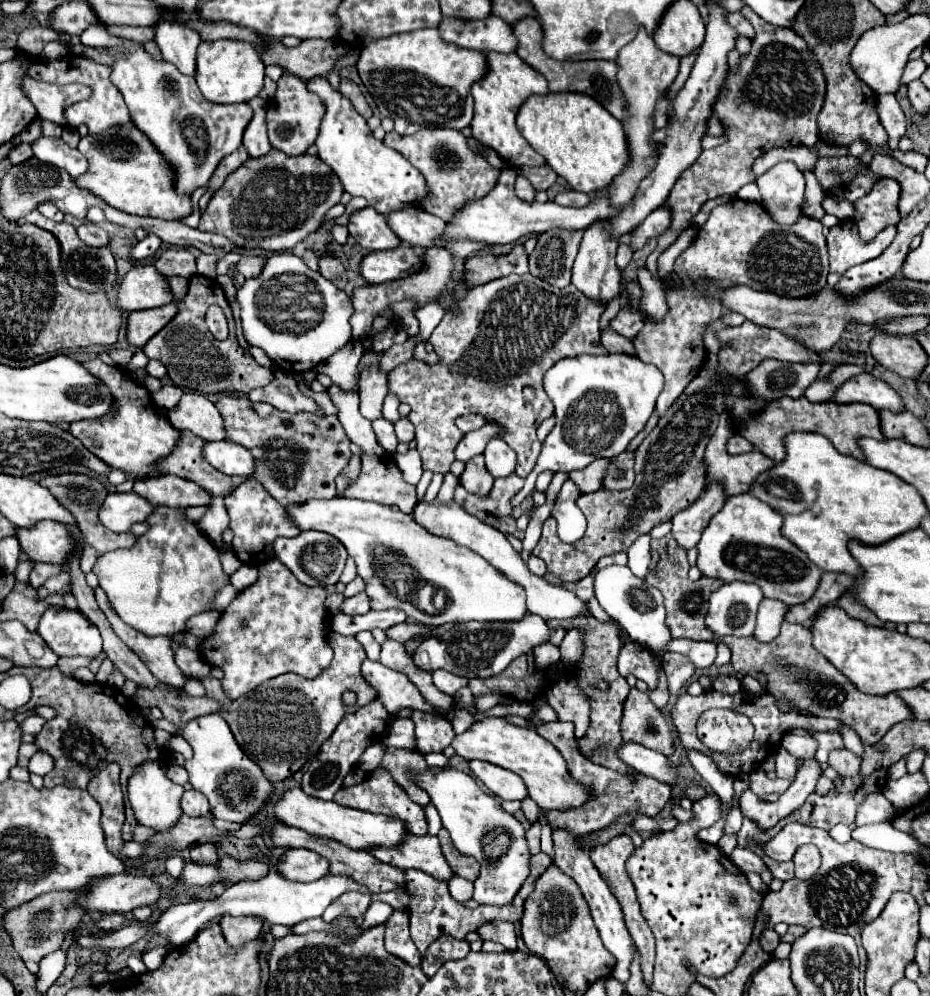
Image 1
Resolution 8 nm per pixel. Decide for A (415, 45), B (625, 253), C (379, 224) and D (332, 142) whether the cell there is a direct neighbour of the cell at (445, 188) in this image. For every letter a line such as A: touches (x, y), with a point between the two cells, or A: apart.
A: touches (425, 129)
B: apart
C: apart
D: touches (411, 164)

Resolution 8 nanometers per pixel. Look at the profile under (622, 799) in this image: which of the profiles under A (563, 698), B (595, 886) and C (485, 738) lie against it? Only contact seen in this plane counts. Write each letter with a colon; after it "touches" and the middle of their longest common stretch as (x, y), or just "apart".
A: touches (571, 722)
B: touches (574, 834)
C: touches (568, 773)

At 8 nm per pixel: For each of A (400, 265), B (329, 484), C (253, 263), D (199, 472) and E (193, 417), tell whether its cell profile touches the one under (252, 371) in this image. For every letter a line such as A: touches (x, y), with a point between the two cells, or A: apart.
A: apart
B: touches (233, 393)
C: apart
D: apart
E: touches (195, 392)

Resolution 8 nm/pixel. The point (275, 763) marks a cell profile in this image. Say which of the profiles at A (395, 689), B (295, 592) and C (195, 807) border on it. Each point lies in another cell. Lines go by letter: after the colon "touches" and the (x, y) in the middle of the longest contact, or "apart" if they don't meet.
A: touches (365, 678)
B: touches (293, 672)
C: apart

